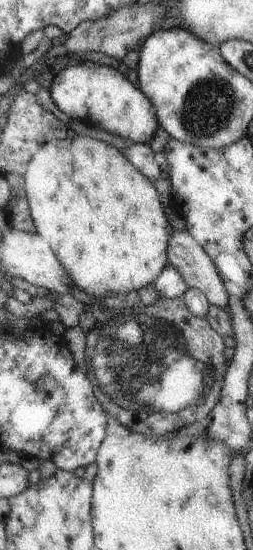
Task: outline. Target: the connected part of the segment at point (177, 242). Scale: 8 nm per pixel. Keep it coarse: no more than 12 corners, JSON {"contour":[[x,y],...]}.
{"contour":[[186,230],[172,232],[167,263],[187,288],[223,309],[214,262]]}

